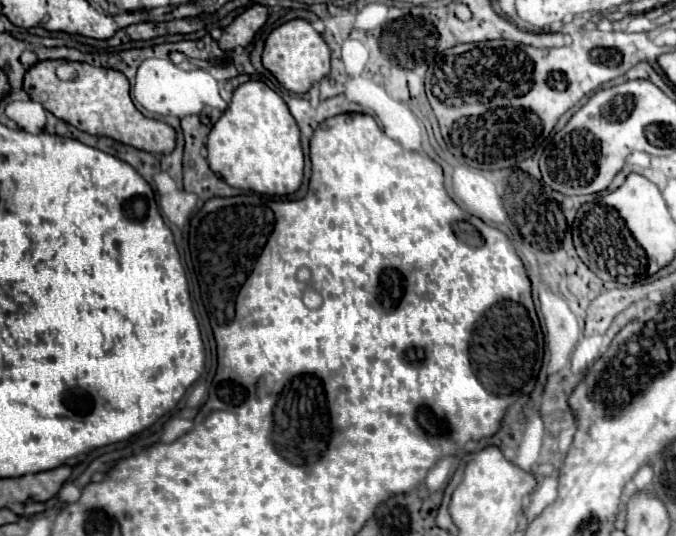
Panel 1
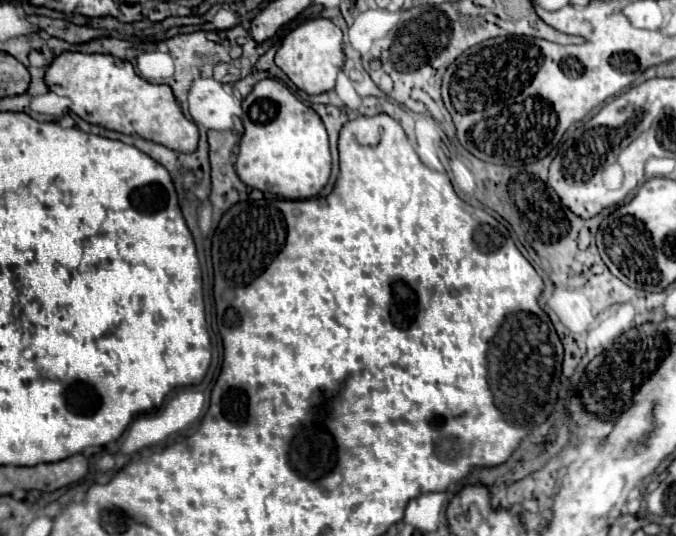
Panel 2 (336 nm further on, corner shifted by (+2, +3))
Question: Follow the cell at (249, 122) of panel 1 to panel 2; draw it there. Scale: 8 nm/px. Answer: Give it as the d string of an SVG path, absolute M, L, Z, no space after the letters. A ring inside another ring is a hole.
M262 79L242 101L244 133L238 143L236 175L248 187L274 193L282 199L310 199L330 177L328 135L318 113L300 103L276 79Z

